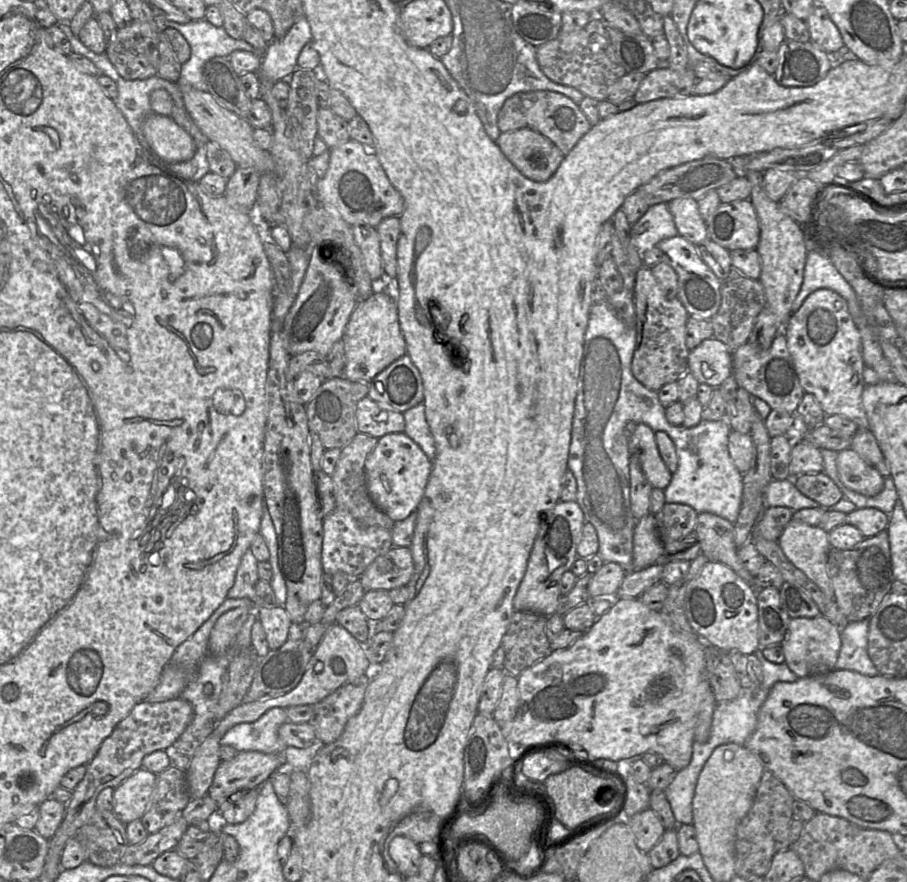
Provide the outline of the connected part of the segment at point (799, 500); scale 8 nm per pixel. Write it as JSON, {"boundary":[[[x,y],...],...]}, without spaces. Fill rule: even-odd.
{"boundary":[[[772,479],[764,493],[766,507],[782,506],[793,512],[804,508],[815,508],[818,503],[803,495],[795,486],[794,479]]]}

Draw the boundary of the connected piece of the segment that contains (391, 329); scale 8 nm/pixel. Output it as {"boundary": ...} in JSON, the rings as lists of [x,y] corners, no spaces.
{"boundary":[[[376,285],[375,291],[367,299],[358,302],[358,304],[355,306],[354,310],[352,311],[349,321],[346,325],[345,331],[343,333],[342,341],[344,343],[344,349],[345,349],[345,366],[342,371],[342,376],[344,376],[345,378],[351,381],[362,381],[362,382],[370,383],[377,374],[379,374],[392,362],[394,362],[395,360],[397,360],[398,358],[406,354],[406,342],[402,334],[399,319],[398,319],[397,302],[395,300],[395,286],[394,286],[394,295],[392,295],[387,289],[385,289],[384,285],[379,285],[379,286]]]}

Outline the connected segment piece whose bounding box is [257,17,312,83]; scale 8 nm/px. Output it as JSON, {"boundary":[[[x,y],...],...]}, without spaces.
{"boundary":[[[301,17],[283,38],[274,38],[268,44],[257,72],[260,81],[275,83],[291,75],[297,68],[301,50],[311,40],[310,24],[305,17]]]}

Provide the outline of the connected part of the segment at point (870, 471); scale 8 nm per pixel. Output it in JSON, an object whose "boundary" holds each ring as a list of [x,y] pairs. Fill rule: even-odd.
{"boundary":[[[850,448],[838,452],[836,467],[844,486],[856,493],[873,497],[883,490],[884,477]]]}

